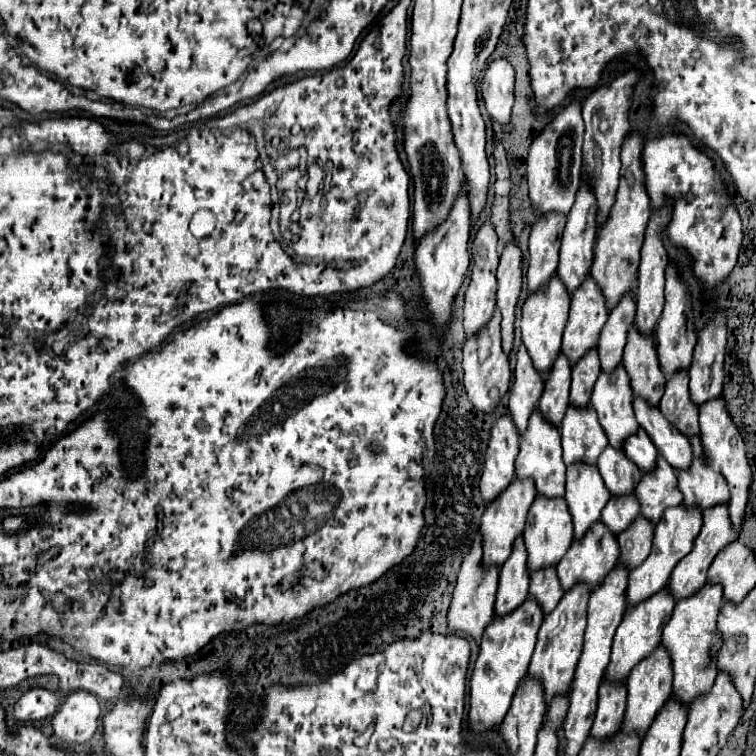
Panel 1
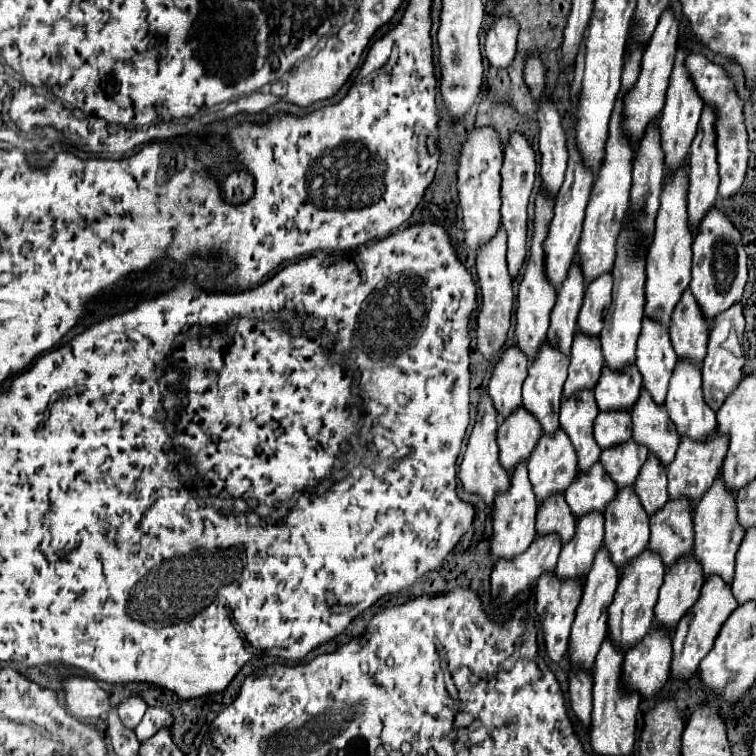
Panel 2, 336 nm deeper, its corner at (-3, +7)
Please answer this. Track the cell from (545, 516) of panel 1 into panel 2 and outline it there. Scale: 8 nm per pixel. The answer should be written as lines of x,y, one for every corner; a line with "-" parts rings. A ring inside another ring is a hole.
562,427
554,433
542,433
536,449
528,457
530,481
538,501
544,501
554,493
564,493
576,479
576,465
576,451

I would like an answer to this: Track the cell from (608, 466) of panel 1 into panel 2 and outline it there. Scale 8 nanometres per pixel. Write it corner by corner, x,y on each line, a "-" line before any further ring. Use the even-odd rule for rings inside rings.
600,411
594,421
594,439
600,449
624,443
632,437
630,411

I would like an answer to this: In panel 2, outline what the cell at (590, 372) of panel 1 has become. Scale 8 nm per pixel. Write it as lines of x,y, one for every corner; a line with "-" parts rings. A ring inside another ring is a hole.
612,273
596,277
584,295
584,303
578,315
578,329
588,335
600,335
604,327
604,309
612,301

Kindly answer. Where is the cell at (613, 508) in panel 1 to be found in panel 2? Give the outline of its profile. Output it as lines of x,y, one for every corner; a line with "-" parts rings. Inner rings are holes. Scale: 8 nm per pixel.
628,439
620,445
612,445
600,453
600,461
612,481
618,485
618,489
626,485
634,485
640,467
648,459
648,449
634,443
634,439

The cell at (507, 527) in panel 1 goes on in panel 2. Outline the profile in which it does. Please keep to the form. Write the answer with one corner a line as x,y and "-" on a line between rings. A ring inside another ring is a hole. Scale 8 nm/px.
524,407
512,411
498,427
498,447
502,467
514,471
514,465
532,453
540,435
542,427
530,411
524,411

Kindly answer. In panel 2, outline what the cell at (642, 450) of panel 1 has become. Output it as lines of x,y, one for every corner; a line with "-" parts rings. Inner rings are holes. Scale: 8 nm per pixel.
604,365
602,375
594,387
596,391
596,403
600,411
612,411
612,409
632,409
636,403
640,391
642,391
642,379
636,365
624,367
618,371
612,371

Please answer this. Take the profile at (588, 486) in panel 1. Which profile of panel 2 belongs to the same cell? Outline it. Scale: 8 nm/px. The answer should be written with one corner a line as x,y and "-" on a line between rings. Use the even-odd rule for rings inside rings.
576,391
572,397
562,397
560,403
560,425
578,453
578,467
582,471
600,459
600,447
596,447
592,435
592,423
598,411
594,391

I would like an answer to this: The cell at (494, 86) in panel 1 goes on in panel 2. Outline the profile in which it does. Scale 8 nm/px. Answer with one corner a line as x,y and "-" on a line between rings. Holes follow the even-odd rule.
504,15
500,17
486,35
486,57
492,67
504,69
512,63
516,55
516,37
518,37
518,23

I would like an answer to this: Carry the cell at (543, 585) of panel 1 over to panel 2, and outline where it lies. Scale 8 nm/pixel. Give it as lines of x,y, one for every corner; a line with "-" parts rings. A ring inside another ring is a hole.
562,493
550,495
540,503
536,517
536,531
540,535
558,533
562,543
568,543
568,539
572,539
574,535
574,527
576,527
576,517
572,517
572,511

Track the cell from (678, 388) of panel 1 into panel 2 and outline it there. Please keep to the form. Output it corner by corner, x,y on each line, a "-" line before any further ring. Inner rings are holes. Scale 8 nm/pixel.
686,289
672,311
670,319
670,339
678,357
690,359
694,363
702,363
706,355
710,327
704,321
704,313
694,299
692,291

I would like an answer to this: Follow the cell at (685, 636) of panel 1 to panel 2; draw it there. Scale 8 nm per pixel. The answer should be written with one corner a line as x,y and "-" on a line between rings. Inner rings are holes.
716,477
716,483
704,493
704,497
694,507
694,555
704,567
704,577
716,573
726,583
732,583
734,575
734,555
742,543
742,537
746,529
738,523
738,511
736,511
736,495
726,489
724,479

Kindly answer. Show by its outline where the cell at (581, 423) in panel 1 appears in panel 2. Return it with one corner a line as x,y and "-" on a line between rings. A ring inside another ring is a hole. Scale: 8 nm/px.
576,331
570,349
568,379
564,383
564,395
574,395
580,389
592,389
604,367
604,355
600,349
600,339
596,335
586,335

